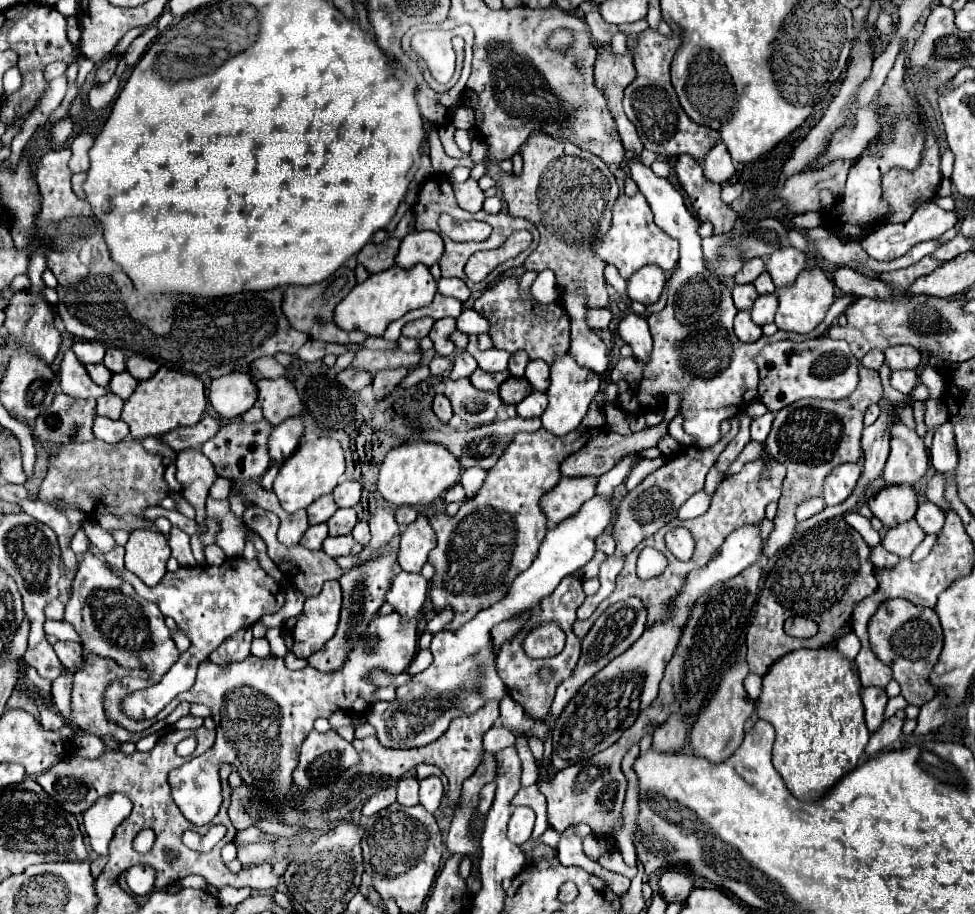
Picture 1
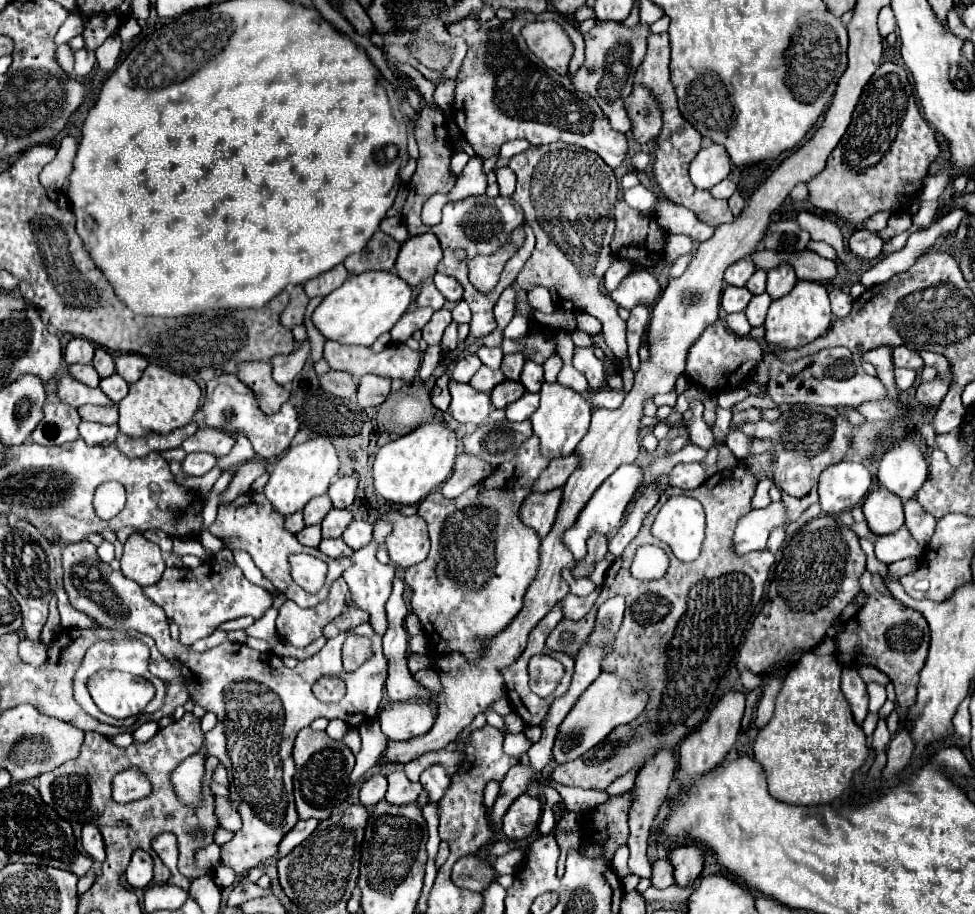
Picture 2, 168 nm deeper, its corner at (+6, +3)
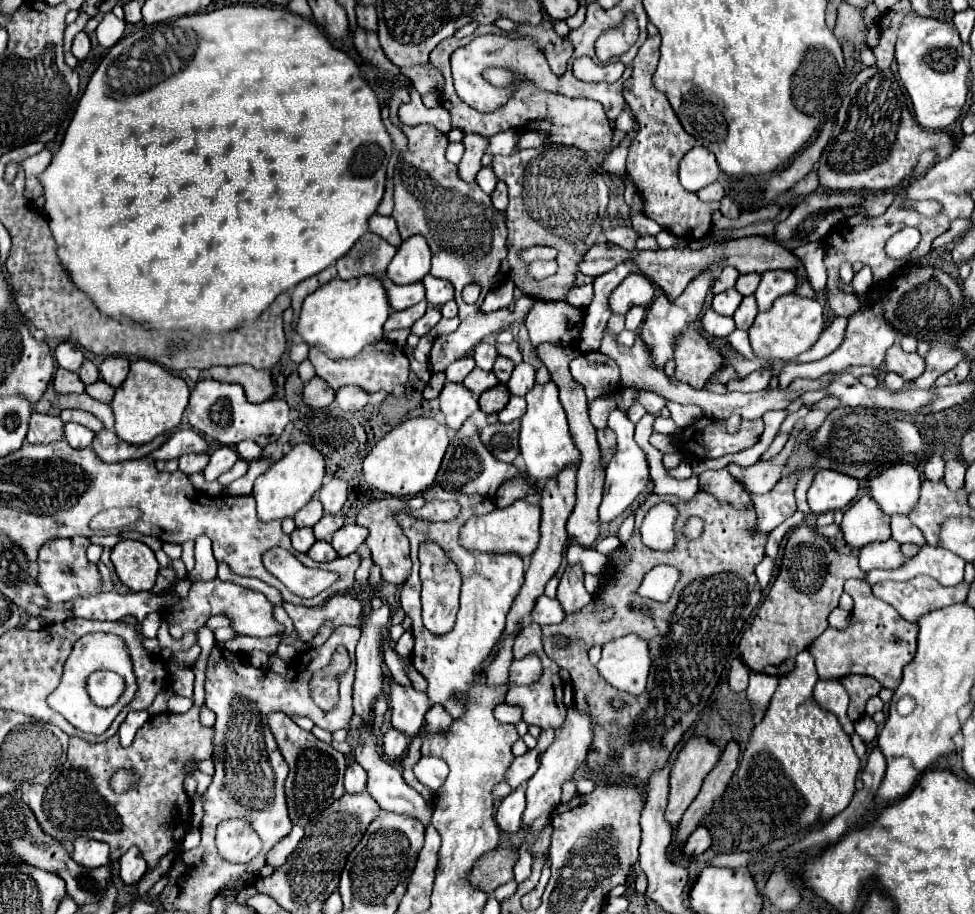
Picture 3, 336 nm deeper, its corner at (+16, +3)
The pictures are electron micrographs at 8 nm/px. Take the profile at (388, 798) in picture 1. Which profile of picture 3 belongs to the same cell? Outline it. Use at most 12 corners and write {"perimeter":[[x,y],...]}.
{"perimeter":[[348,764],[344,786],[350,794],[366,790],[360,764]]}

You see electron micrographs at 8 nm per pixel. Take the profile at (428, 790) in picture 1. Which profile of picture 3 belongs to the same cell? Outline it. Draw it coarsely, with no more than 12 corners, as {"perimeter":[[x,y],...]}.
{"perimeter":[[422,756],[414,774],[422,784],[438,790],[448,776],[440,758]]}

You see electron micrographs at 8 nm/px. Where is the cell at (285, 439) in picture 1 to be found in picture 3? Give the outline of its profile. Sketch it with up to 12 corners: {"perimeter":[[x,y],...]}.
{"perimeter":[[204,378],[190,394],[194,430],[224,446],[264,448],[290,422],[286,400],[246,400]]}

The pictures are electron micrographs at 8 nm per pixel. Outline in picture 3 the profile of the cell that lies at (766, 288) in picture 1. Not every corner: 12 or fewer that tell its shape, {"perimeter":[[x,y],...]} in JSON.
{"perimeter":[[760,274],[738,276],[736,290],[742,296],[756,292]]}

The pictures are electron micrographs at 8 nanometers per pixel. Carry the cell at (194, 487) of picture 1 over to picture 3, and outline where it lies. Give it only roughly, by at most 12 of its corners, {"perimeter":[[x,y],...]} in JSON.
{"perimeter":[[184,454],[180,470],[188,476],[202,472],[210,456]]}

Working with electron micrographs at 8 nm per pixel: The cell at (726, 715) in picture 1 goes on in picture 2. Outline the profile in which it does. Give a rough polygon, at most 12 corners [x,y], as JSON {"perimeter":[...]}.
{"perimeter":[[726,692],[682,740],[680,768],[712,770],[738,740],[746,694]]}

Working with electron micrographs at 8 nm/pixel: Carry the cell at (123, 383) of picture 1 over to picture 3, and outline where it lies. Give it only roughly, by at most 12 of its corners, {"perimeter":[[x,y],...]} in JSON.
{"perimeter":[[104,380],[86,386],[86,394],[110,404],[114,388]]}

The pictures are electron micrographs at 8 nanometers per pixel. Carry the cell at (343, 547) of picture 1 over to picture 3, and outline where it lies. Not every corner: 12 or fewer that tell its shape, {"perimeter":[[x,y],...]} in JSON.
{"perimeter":[[314,542],[308,556],[316,562],[334,560],[330,542]]}

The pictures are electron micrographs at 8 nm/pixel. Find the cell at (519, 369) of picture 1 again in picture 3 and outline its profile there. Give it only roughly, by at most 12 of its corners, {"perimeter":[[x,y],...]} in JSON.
{"perimeter":[[504,356],[496,358],[492,372],[502,384],[508,382],[514,362]]}

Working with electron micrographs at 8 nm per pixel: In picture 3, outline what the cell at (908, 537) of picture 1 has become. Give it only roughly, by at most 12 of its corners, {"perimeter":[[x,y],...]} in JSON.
{"perimeter":[[896,540],[860,550],[860,568],[896,570],[908,562]]}

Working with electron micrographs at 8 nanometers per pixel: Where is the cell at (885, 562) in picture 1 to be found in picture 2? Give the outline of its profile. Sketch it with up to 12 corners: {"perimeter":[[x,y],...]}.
{"perimeter":[[862,574],[864,608],[834,636],[836,658],[870,664],[916,704],[926,618]]}

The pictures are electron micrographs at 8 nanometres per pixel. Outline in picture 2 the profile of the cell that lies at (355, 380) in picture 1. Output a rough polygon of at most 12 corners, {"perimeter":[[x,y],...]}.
{"perimeter":[[336,370],[320,376],[320,386],[338,398],[358,390],[350,374]]}

